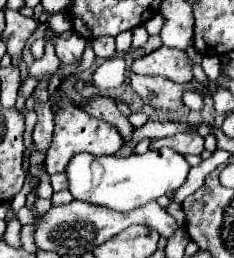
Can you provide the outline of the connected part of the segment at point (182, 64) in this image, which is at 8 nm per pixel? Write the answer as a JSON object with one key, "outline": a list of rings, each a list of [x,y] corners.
{"outline":[[[160,47],[150,55],[136,59],[132,63],[132,71],[138,75],[162,75],[174,83],[188,83],[194,79],[192,61],[186,51]]]}

